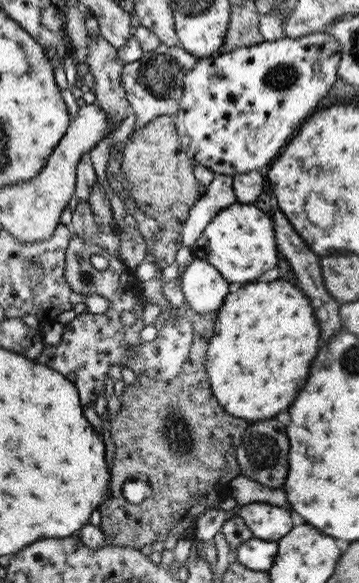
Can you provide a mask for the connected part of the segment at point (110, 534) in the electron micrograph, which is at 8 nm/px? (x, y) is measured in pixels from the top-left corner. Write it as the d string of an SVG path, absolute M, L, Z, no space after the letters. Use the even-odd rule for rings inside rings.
M183 303L179 308L169 306L162 310L163 316L177 316L186 318L191 324L191 340L189 353L179 369L179 373L169 381L155 381L145 375L135 375L131 383L131 396L125 388L122 392L121 408L129 408L131 418L115 418L110 421L109 434L113 441L112 458L112 484L110 497L102 500L97 510L100 514L101 530L104 534L104 544L140 549L145 544L162 541L168 534L185 536L193 530L194 522L198 514L209 508L215 508L229 496L229 482L240 474L239 465L236 463L234 452L241 442L245 429L249 422L240 418L231 417L223 411L214 396L209 392L209 380L205 373L205 350L209 338L211 338L216 312L199 314ZM129 478L139 478L147 483L148 493L137 504L129 504L121 496L121 484Z

